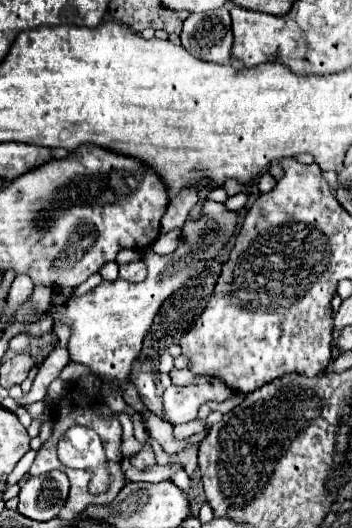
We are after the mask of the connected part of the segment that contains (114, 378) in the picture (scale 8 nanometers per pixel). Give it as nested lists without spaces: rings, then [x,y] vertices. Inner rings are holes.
[[[206,200],[202,206],[202,220],[184,224],[180,246],[172,254],[146,256],[148,278],[144,282],[132,284],[122,278],[118,278],[116,282],[102,282],[92,290],[92,302],[90,302],[90,294],[86,294],[84,298],[74,296],[66,304],[52,308],[50,316],[54,318],[54,324],[62,322],[72,330],[70,344],[68,344],[70,358],[82,362],[94,374],[108,376],[110,386],[124,392],[120,382],[128,378],[130,366],[142,348],[144,334],[148,332],[162,302],[174,290],[186,284],[188,278],[204,270],[206,262],[212,260],[226,246],[228,238],[234,234],[234,228],[236,228],[236,214],[226,210],[224,204]]]

